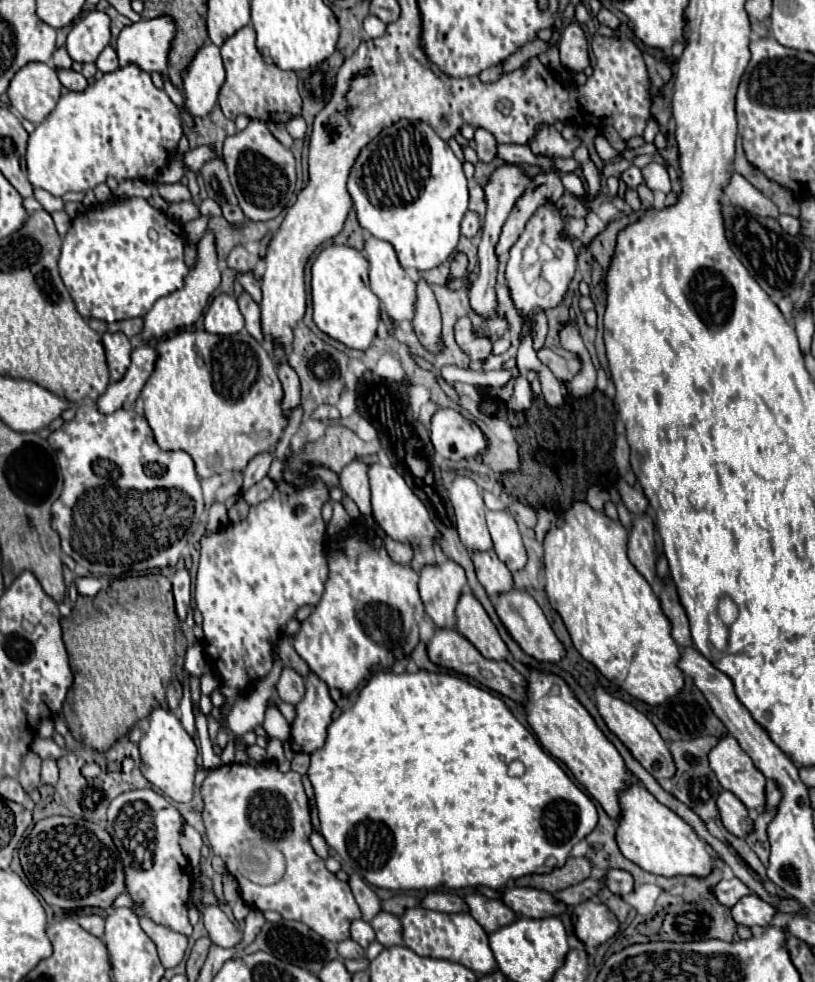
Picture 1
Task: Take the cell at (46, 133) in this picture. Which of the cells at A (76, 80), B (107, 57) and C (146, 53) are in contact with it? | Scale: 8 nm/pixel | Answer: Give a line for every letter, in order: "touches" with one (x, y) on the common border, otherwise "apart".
A: touches (78, 90)
B: touches (110, 71)
C: touches (137, 65)

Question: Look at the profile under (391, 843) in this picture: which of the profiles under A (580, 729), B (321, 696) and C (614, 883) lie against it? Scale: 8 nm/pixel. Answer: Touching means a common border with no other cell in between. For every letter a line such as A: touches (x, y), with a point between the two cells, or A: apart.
A: touches (542, 745)
B: touches (326, 734)
C: apart

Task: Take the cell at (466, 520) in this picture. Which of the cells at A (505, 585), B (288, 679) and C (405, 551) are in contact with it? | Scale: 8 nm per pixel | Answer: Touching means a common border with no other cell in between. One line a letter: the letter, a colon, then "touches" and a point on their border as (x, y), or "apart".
A: touches (482, 551)
B: apart
C: apart

